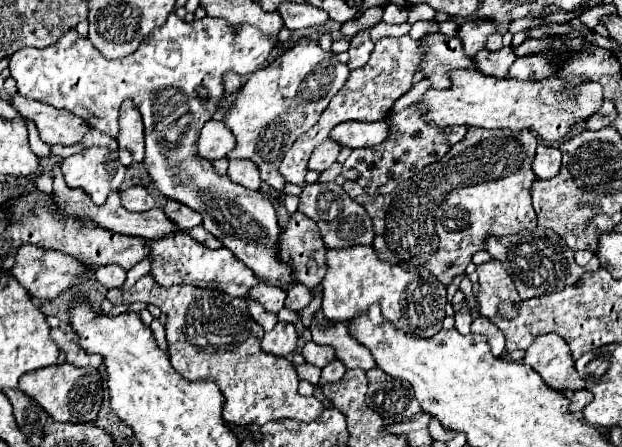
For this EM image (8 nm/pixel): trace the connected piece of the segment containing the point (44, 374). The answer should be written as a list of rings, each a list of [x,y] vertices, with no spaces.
[[[70,362],[28,372],[26,376],[22,376],[18,388],[32,396],[32,400],[38,400],[38,404],[42,404],[42,408],[58,422],[96,422],[104,398],[100,372],[92,366],[78,368]]]

